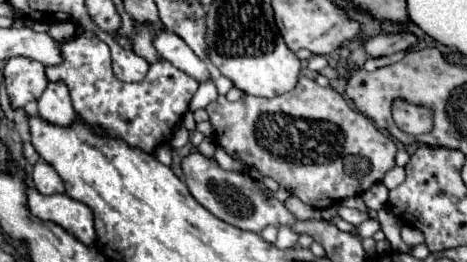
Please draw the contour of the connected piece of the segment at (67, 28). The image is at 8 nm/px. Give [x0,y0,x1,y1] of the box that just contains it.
[48,21,78,41]

